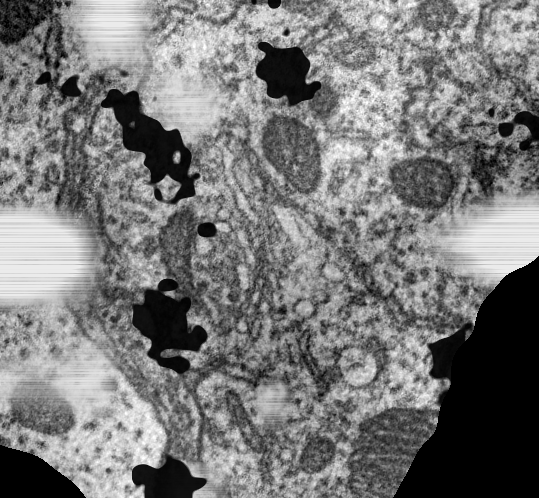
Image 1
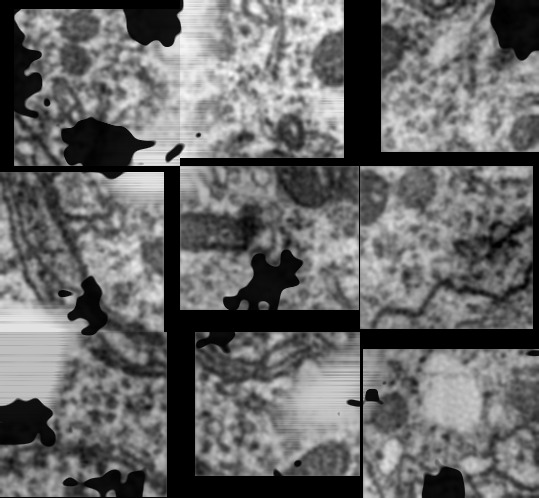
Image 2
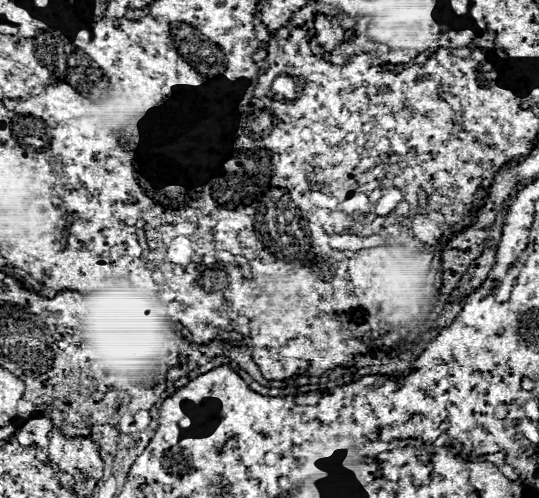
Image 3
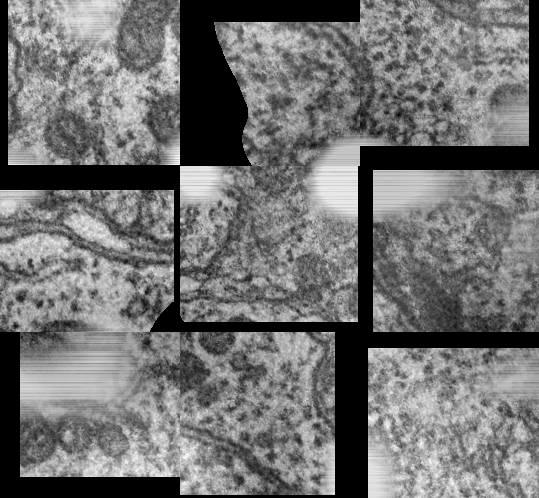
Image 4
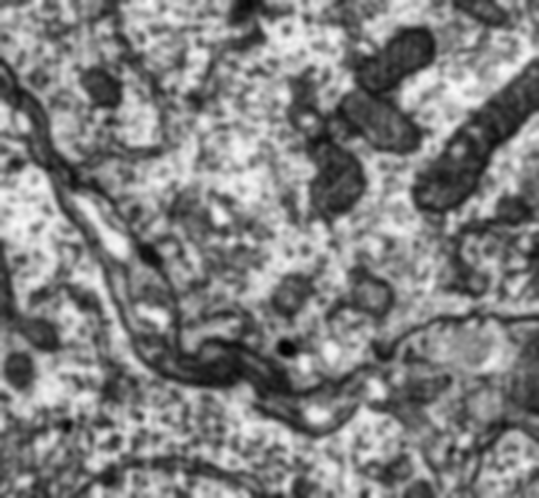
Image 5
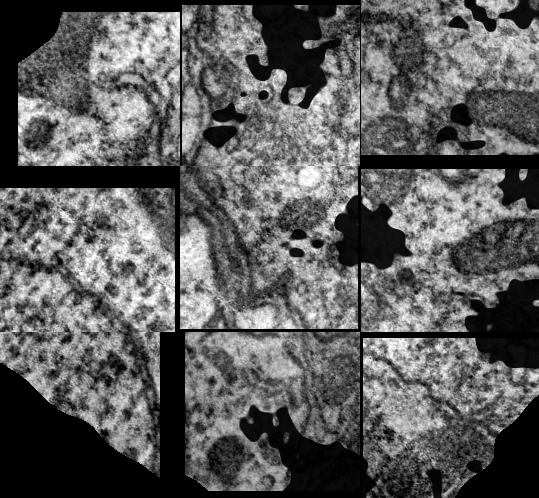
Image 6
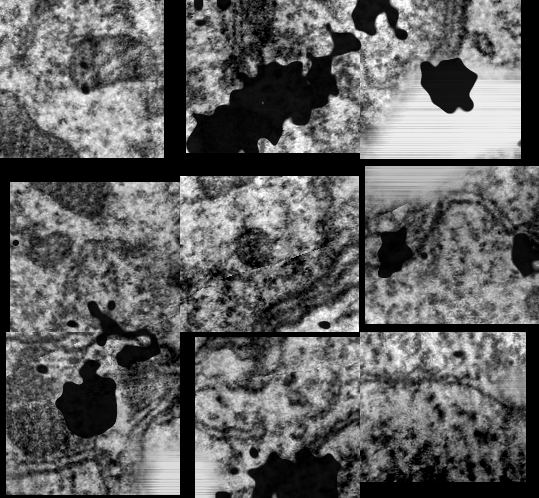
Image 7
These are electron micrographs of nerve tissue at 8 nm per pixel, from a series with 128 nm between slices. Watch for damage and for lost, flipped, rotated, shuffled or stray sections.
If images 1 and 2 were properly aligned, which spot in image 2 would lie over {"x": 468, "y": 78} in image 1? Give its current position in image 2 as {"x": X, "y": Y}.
{"x": 485, "y": 75}

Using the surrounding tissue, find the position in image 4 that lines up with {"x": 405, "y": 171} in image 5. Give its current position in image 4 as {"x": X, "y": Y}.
{"x": 174, "y": 55}

